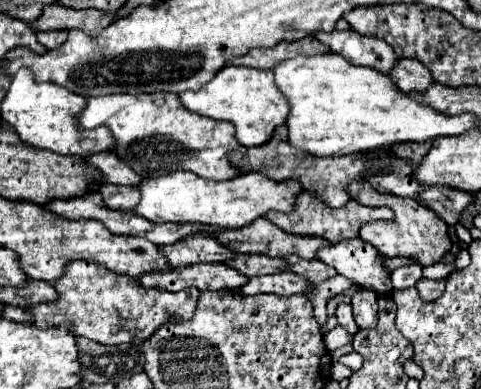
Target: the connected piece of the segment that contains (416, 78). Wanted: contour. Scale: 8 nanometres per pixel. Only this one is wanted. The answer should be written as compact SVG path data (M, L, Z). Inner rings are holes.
M403 58L389 74L395 78L395 84L403 92L423 92L435 82L427 66L423 66L423 62L419 60Z

